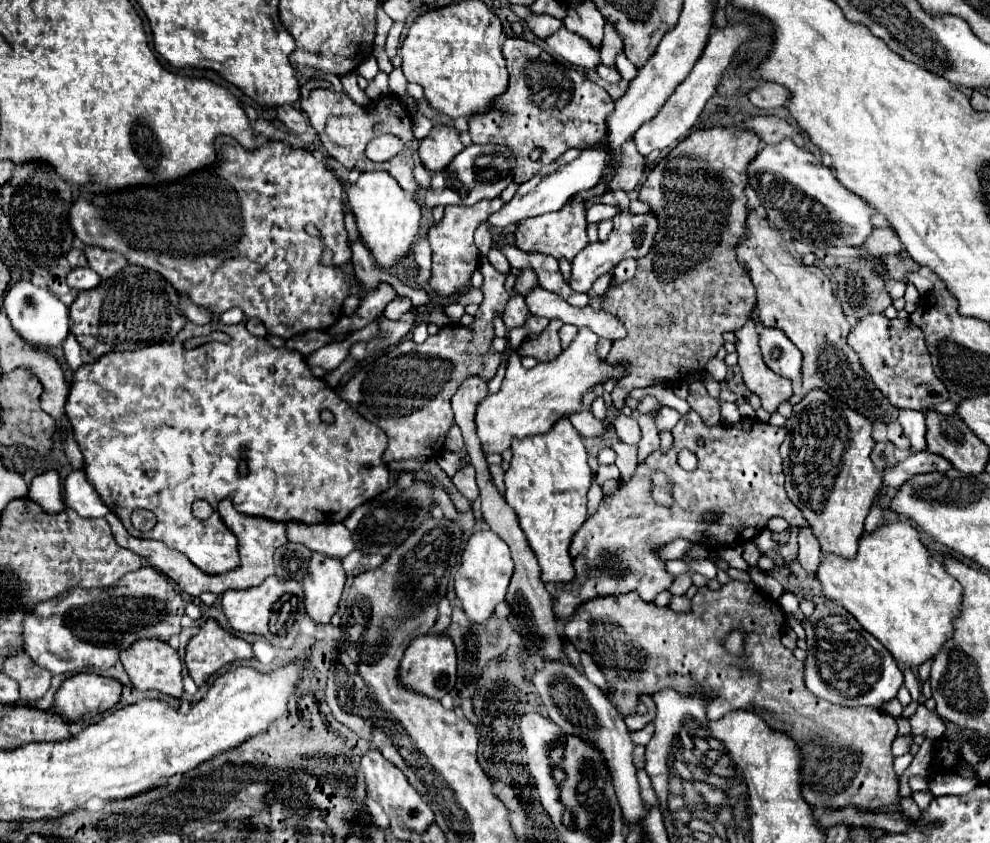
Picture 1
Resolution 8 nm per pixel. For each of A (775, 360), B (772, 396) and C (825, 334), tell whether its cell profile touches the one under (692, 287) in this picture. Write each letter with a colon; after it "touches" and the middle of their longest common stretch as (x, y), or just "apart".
A: apart
B: touches (741, 326)
C: touches (743, 266)

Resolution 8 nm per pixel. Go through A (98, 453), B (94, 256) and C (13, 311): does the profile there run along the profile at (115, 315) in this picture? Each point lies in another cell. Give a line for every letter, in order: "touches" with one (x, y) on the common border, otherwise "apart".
A: touches (140, 347)
B: touches (115, 274)
C: touches (69, 320)

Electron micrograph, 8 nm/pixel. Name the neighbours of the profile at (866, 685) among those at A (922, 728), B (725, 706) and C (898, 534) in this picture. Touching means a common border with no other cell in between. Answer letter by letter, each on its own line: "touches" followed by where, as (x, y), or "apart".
A: apart
B: touches (830, 701)
C: touches (867, 631)

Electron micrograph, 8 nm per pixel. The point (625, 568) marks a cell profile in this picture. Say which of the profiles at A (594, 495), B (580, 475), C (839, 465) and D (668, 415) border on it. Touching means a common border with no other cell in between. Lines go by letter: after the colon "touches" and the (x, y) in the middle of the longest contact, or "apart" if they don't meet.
A: touches (597, 508)
B: touches (570, 555)
C: touches (784, 480)
D: touches (676, 423)

